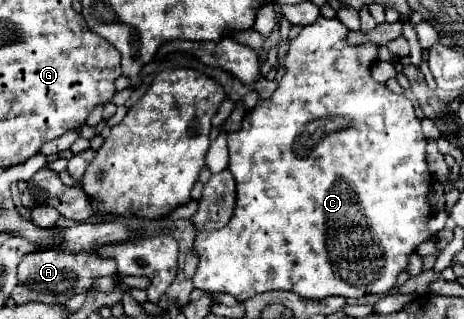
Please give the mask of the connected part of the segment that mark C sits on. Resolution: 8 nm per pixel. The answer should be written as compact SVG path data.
M318 16L316 22L304 26L304 28L300 30L300 34L290 42L290 50L288 50L288 54L286 54L286 58L284 58L286 74L284 74L284 78L280 80L276 92L274 92L268 100L260 100L252 110L246 112L246 118L242 120L242 128L240 128L240 130L228 132L228 150L230 150L230 166L228 166L228 170L232 172L232 176L234 176L234 180L236 180L238 202L236 202L236 210L234 210L232 220L230 220L224 228L214 230L214 232L206 232L206 230L204 230L204 232L198 232L198 234L196 234L194 248L192 248L192 250L198 254L198 272L196 272L194 280L192 280L192 282L194 282L194 288L206 290L206 292L226 292L226 294L236 296L240 302L244 302L244 300L248 300L248 298L252 298L252 296L256 296L256 294L270 292L270 290L288 290L288 292L294 292L294 294L298 294L300 298L306 298L306 300L320 300L320 298L326 298L326 296L360 298L360 296L364 296L364 294L386 294L386 292L396 284L396 276L398 276L402 270L406 270L408 254L414 252L414 250L418 248L420 242L432 238L432 234L426 230L426 220L432 216L430 204L428 204L428 200L426 200L426 196L428 196L428 192L430 192L430 188L432 188L432 176L430 176L428 166L426 166L426 138L424 138L424 134L422 134L420 120L418 120L418 116L416 116L416 112L414 112L412 102L410 102L406 96L400 96L400 94L390 92L384 84L376 82L376 80L370 76L370 66L372 66L372 62L376 60L376 46L370 44L370 42L366 42L366 44L362 44L362 46L350 46L350 44L346 42L346 34L348 34L348 28L346 28L338 18L328 20L328 18L324 18L324 16Z

